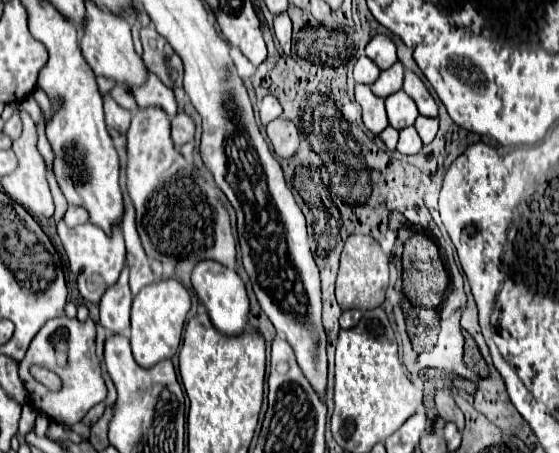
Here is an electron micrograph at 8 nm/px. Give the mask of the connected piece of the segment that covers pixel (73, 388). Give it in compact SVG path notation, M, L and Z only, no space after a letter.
M67 316L47 320L47 324L43 324L43 328L35 334L19 366L27 372L31 366L43 366L53 370L61 378L59 392L51 392L45 386L27 388L27 392L31 394L31 404L35 404L35 408L39 410L45 410L47 416L53 418L55 422L65 418L67 424L75 424L81 420L81 416L85 416L95 404L99 404L107 396L107 386L101 376L101 362L95 354L93 320L79 322L77 318L67 318Z

